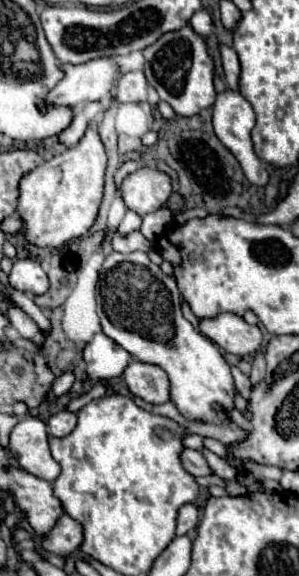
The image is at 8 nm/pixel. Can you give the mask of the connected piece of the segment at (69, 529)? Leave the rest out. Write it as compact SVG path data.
M62 515L58 519L58 523L46 535L42 535L42 539L38 543L44 551L48 551L52 555L60 555L60 557L68 555L80 547L82 527L72 517Z

